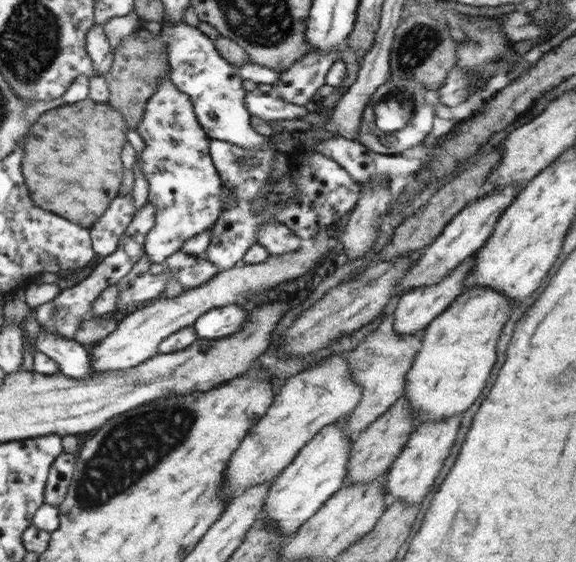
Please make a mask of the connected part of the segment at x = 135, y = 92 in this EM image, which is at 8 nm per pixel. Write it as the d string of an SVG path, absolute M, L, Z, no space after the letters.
M136 32L130 35L114 52L114 63L106 79L110 85L110 102L98 103L88 98L75 104L47 111L30 129L29 141L22 168L30 196L34 203L49 212L91 229L93 224L110 208L123 189L125 176L123 150L129 129L137 129L151 97L159 91L159 84L171 79L170 56L167 42L158 37L144 37Z

